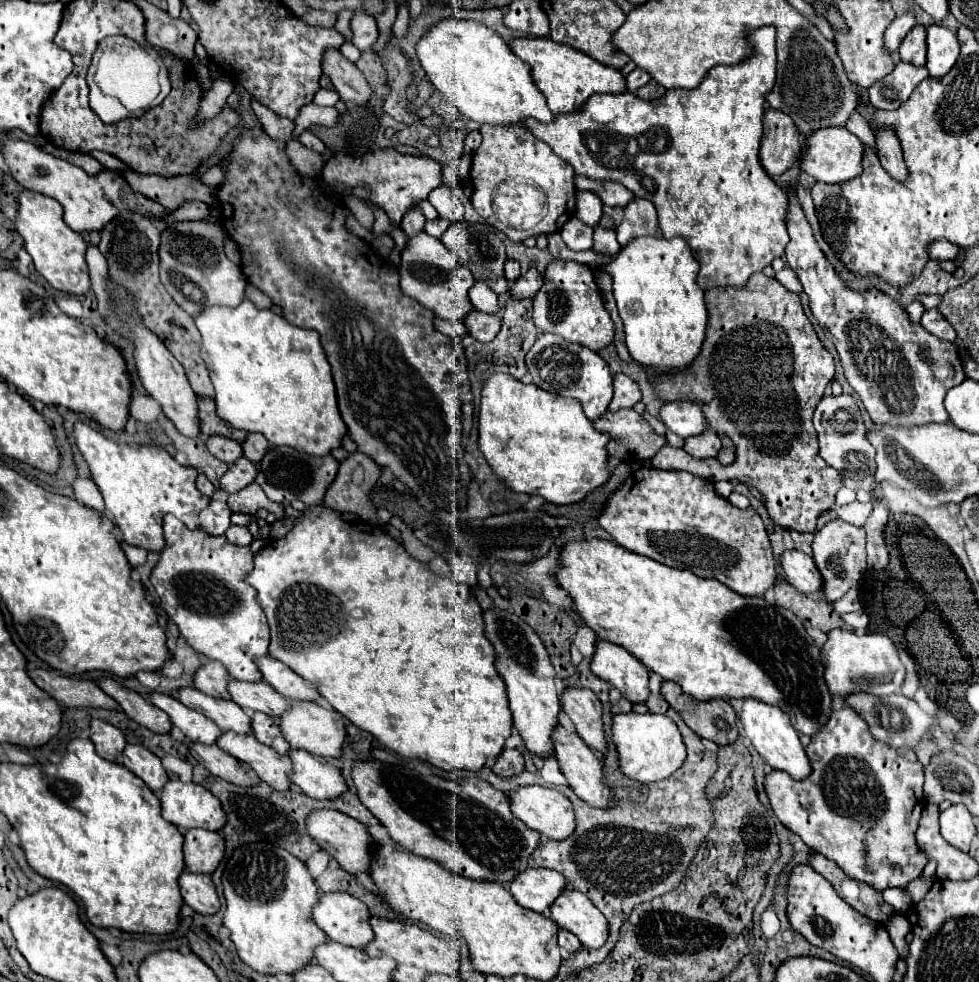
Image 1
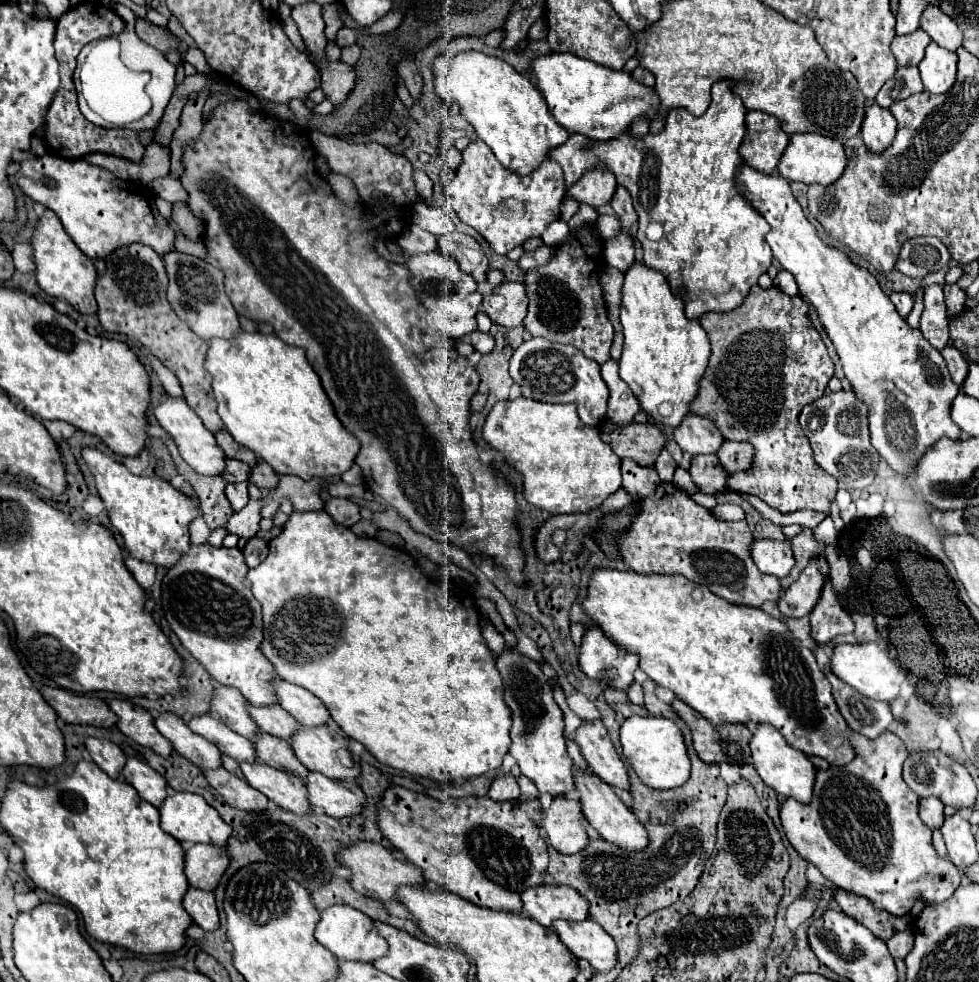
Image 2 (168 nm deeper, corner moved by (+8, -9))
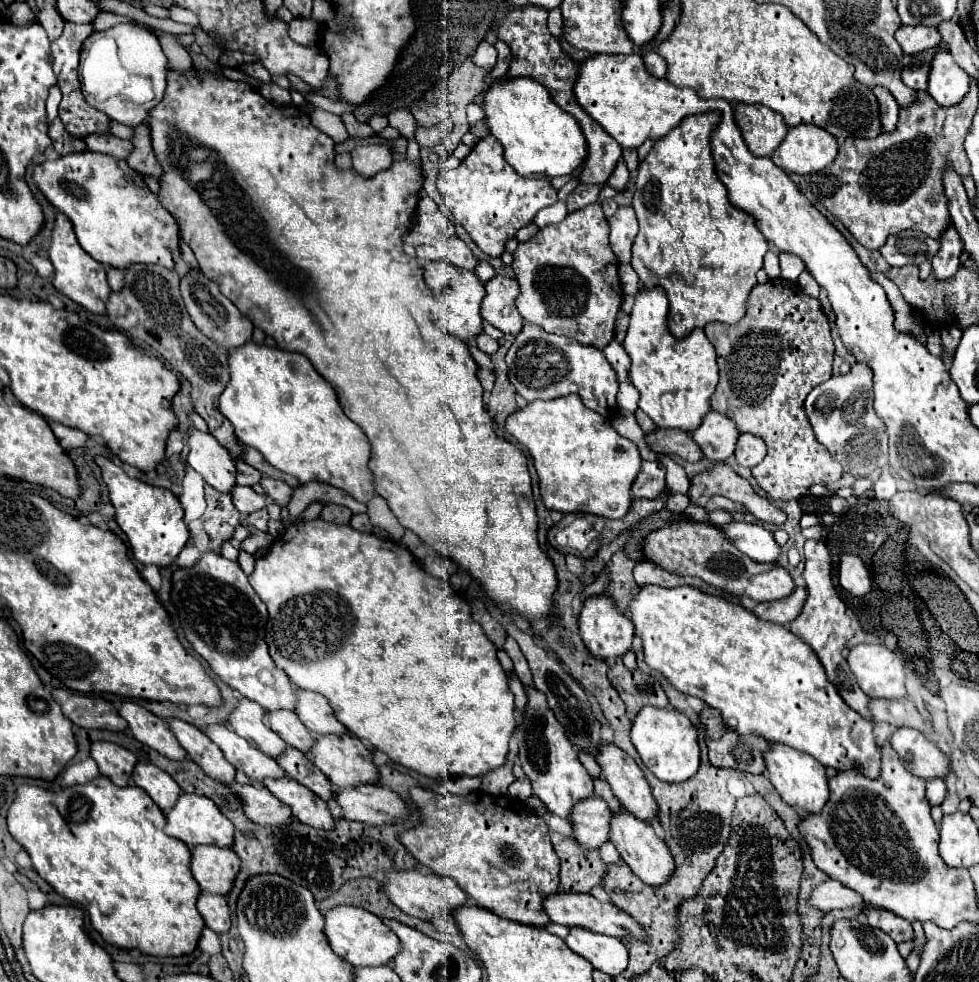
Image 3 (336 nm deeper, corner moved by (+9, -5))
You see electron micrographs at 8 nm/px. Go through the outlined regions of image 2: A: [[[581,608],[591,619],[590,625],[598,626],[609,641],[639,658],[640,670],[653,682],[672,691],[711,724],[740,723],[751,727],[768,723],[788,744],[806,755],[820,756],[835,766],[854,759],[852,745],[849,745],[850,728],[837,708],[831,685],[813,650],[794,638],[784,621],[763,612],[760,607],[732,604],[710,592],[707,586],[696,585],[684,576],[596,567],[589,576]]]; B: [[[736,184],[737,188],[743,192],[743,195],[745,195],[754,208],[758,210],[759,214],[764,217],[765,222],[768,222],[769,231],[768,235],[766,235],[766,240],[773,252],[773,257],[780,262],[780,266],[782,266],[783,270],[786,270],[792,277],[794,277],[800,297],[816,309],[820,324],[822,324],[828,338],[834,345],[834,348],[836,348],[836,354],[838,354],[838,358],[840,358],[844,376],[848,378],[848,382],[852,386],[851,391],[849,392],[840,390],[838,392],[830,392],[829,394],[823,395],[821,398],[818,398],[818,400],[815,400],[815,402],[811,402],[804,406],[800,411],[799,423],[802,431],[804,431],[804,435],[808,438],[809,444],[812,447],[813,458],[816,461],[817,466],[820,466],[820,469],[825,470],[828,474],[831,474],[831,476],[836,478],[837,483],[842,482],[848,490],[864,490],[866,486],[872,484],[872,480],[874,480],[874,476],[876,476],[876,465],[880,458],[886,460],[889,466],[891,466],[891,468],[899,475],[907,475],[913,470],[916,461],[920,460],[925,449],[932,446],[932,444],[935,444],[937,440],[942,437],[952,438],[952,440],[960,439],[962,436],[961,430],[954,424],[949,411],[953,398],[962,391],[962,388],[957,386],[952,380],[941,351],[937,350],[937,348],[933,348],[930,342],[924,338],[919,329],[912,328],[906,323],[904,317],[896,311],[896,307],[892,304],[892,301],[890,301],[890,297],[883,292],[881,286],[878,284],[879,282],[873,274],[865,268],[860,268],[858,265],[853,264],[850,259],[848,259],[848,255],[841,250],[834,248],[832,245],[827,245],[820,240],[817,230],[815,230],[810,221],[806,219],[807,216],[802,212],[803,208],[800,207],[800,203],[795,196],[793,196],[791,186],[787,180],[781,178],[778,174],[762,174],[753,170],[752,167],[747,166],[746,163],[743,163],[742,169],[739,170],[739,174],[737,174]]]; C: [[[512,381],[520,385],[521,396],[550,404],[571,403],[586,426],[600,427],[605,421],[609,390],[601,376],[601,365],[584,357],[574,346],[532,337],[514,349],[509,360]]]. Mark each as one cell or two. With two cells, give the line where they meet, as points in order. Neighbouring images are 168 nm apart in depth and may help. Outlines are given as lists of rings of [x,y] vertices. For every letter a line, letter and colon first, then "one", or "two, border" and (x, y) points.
A: one
B: two, border (850, 392), (867, 408), (866, 418), (869, 442), (881, 457)
C: one

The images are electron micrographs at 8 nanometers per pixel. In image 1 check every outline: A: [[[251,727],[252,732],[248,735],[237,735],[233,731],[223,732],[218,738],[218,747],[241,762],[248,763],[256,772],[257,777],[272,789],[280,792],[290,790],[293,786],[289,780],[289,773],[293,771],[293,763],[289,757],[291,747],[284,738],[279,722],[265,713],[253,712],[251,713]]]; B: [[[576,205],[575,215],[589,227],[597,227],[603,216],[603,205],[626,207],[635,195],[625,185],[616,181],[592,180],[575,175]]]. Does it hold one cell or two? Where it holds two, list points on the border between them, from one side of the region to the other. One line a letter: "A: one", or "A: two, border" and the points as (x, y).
A: two, border (252, 731), (253, 736), (257, 740), (281, 754), (288, 755)
B: two, border (577, 190), (593, 192), (603, 204)

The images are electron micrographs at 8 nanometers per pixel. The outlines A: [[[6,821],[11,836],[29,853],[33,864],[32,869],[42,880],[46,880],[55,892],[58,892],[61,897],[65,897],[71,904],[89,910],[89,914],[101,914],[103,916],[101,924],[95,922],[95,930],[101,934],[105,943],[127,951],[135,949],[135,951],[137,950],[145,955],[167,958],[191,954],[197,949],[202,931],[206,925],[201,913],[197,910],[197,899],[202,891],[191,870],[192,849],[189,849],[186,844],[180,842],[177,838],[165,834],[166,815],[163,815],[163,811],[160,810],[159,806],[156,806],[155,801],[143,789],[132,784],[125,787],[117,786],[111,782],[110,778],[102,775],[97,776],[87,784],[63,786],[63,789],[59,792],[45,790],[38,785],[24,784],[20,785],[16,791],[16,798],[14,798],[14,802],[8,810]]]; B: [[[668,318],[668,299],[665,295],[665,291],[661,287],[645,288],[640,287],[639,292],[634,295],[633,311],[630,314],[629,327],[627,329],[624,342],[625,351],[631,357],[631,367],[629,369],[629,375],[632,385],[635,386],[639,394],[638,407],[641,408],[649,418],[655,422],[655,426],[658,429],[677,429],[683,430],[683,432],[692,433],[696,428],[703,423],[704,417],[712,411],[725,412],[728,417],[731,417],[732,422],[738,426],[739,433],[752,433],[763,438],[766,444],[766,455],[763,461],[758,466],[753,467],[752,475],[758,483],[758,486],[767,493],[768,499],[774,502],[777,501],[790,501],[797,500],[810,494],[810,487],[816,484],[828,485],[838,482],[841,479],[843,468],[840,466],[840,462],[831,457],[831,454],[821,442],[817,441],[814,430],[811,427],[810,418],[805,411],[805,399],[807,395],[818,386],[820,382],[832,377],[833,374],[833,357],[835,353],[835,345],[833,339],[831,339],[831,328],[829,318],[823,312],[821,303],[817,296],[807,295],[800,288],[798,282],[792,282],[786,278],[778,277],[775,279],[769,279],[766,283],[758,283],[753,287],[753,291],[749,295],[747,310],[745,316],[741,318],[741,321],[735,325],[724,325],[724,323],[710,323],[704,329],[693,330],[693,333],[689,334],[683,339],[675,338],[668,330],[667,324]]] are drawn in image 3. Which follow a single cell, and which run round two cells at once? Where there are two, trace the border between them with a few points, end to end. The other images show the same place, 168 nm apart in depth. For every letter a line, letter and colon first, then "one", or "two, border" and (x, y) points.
A: one
B: two, border (704, 329), (704, 334), (714, 348), (718, 373), (717, 385), (710, 398), (712, 410)

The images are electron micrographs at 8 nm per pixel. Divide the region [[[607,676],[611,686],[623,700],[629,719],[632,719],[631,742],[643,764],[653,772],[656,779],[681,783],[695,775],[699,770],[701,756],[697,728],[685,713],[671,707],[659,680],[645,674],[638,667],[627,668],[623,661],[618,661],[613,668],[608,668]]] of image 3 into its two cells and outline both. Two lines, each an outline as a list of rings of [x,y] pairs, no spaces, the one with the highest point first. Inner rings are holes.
[[[618,661],[613,668],[608,668],[607,676],[611,686],[617,690],[623,700],[629,719],[635,719],[643,707],[671,706],[659,680],[645,674],[638,667],[630,669],[623,664],[623,661]]]
[[[647,706],[638,712],[632,722],[631,742],[643,764],[653,772],[658,781],[681,783],[699,770],[701,748],[697,740],[697,728],[685,713],[671,706],[668,708]]]

